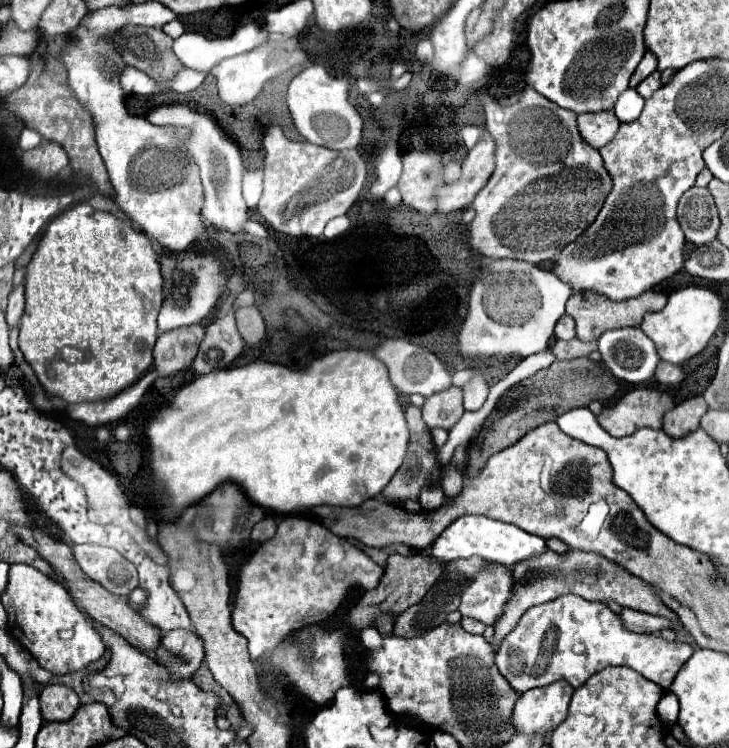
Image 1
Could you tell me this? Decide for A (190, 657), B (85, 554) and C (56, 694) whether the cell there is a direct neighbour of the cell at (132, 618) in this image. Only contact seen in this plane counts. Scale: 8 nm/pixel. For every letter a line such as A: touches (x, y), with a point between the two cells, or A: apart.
A: touches (160, 641)
B: touches (98, 582)
C: apart

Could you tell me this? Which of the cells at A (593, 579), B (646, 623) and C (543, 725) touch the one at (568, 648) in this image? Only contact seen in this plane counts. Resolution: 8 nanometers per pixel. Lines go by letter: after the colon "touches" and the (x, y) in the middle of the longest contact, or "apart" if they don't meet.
A: touches (549, 601)
B: touches (634, 631)
C: touches (548, 684)

